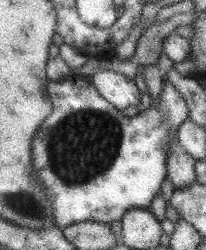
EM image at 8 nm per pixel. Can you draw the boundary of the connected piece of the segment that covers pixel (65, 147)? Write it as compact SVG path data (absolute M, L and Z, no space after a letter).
M70 74L58 81L48 81L45 86L45 92L52 101L52 110L46 120L42 122L38 132L34 134L34 140L32 140L32 154L31 154L31 174L37 178L37 182L45 186L47 190L47 196L53 206L54 220L56 220L56 227L62 230L75 223L82 223L92 220L93 222L100 222L110 224L115 220L122 220L124 214L133 207L140 207L149 209L152 200L161 191L162 181L167 176L166 157L169 144L177 139L177 131L179 126L189 118L189 108L187 102L184 100L180 91L168 80L163 82L163 89L159 100L152 100L150 107L144 111L140 111L135 117L126 116L122 110L111 105L91 83L90 76Z

